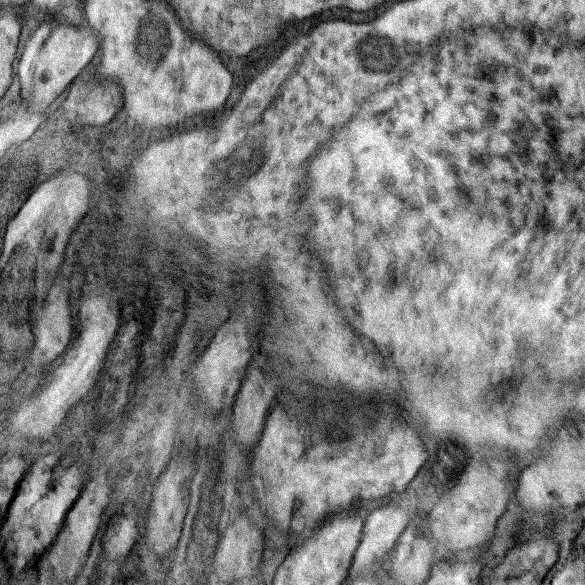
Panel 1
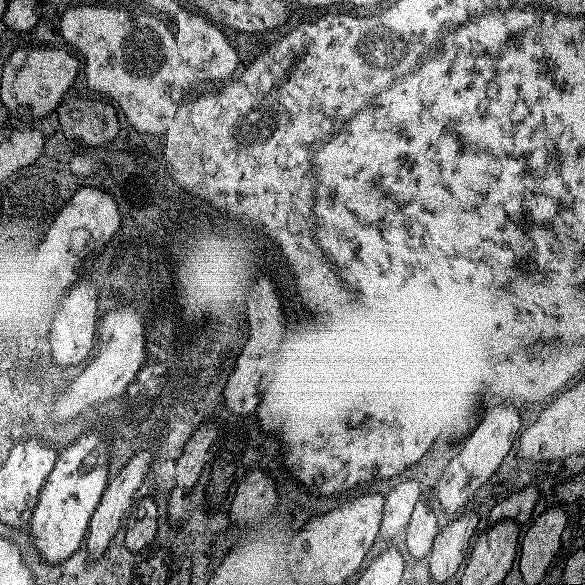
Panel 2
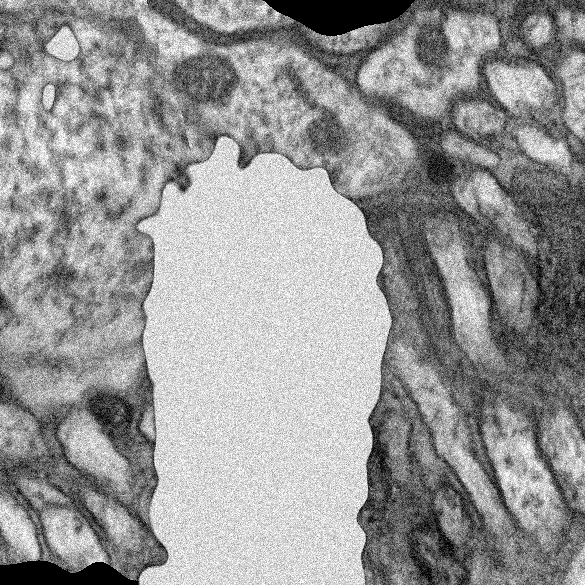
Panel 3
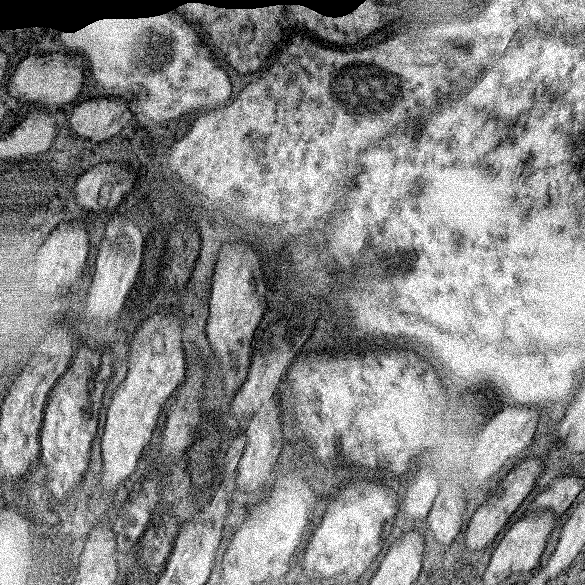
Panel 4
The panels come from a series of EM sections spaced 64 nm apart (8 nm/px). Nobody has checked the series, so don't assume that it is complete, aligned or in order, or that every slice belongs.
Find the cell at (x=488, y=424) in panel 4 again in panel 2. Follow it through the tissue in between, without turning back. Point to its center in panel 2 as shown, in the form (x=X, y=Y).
(x=487, y=447)

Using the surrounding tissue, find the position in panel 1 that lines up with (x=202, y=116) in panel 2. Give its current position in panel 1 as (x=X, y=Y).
(x=192, y=149)

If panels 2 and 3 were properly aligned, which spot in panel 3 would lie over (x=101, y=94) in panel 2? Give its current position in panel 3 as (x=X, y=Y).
(x=469, y=97)

